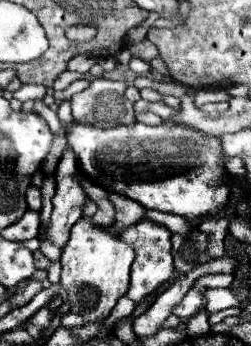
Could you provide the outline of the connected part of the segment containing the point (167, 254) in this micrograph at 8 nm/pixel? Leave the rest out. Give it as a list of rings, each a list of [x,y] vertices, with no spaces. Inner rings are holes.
[[[145,218],[139,224],[133,224],[125,232],[121,232],[119,238],[135,250],[131,290],[127,292],[127,296],[131,300],[135,300],[135,302],[141,302],[143,298],[151,296],[161,284],[169,282],[173,278],[173,274],[175,274],[173,256],[171,256],[171,232],[165,226],[155,224],[155,222],[151,222],[151,220]]]

